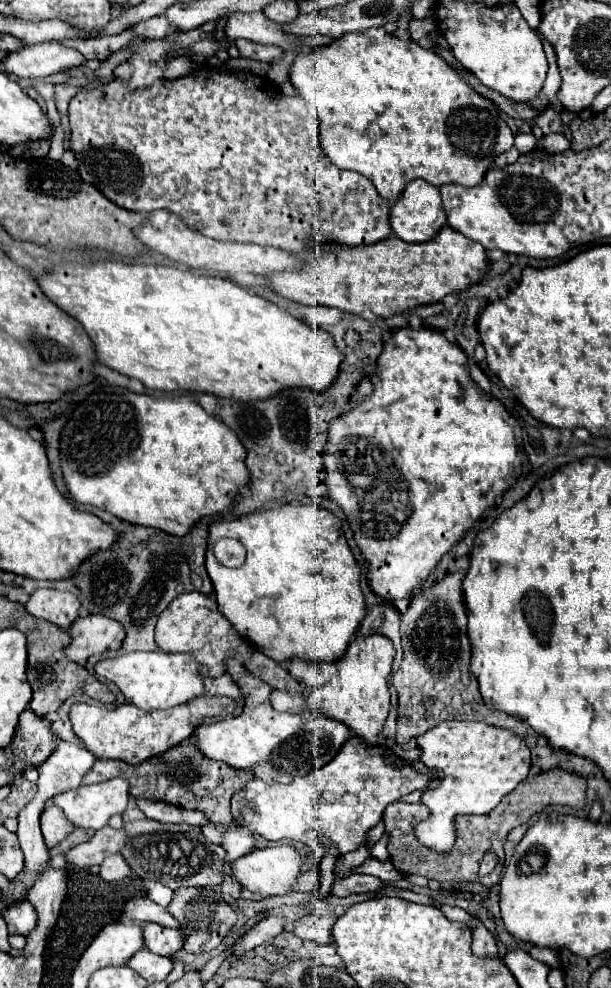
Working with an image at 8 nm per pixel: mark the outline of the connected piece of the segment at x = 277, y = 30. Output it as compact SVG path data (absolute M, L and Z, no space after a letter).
M229 12L225 32L229 38L247 38L261 44L277 44L283 50L299 50L295 36L285 36L281 26L269 20L263 12Z

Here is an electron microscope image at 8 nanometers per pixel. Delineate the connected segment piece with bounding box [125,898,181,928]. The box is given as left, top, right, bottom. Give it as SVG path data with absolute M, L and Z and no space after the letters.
M131 898L125 904L125 914L139 922L155 922L165 928L181 928L177 918L173 918L165 908L161 908L149 898Z

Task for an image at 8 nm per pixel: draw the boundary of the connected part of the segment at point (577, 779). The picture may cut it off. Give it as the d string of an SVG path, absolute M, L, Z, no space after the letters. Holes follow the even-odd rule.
M551 768L545 772L539 772L533 778L527 778L523 784L517 784L517 788L501 800L501 804L485 816L457 816L455 818L455 828L457 828L457 842L449 852L429 852L429 848L421 846L415 838L415 826L425 820L427 816L427 806L425 804L405 804L405 802L393 802L385 810L385 830L391 834L389 842L389 856L391 864L401 872L401 874L421 874L429 880L447 880L447 882L463 882L463 880L477 880L483 886L495 886L499 882L499 874L503 870L503 844L511 828L521 826L529 822L535 814L539 814L547 806L571 806L571 808L583 808L585 806L585 778L575 772L567 772L561 768ZM491 852L499 858L495 870L487 876L479 876L479 864L483 856Z

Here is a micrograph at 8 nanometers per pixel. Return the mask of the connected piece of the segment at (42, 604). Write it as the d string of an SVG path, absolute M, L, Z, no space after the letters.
M39 588L31 594L25 608L33 616L49 620L49 622L61 626L63 630L67 630L79 618L81 602L71 592L53 590L53 588Z

